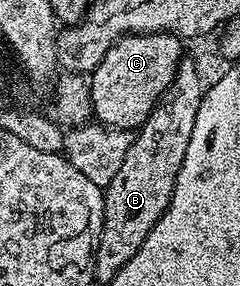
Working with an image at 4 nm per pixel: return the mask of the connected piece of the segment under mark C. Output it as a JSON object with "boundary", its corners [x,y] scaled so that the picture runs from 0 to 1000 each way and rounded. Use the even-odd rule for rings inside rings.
{"boundary":[[[521,119],[425,196],[425,224],[383,248],[375,297],[383,308],[383,392],[396,423],[425,441],[467,441],[479,455],[563,458],[617,413],[617,399],[658,364],[675,322],[725,280],[725,252],[758,199],[754,136],[725,119]]]}

